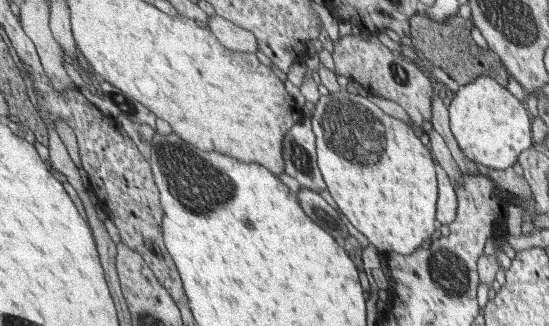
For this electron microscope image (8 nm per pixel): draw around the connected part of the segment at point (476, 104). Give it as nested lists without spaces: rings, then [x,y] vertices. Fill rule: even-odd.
[[[479,75],[474,81],[459,86],[450,112],[457,144],[472,162],[504,170],[518,162],[518,155],[532,146],[529,112],[522,101],[488,75]]]

